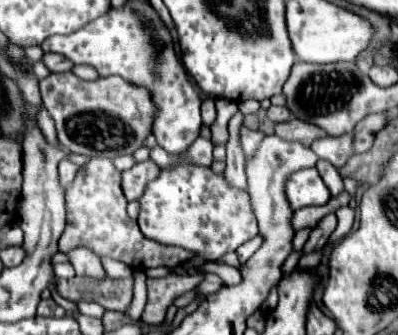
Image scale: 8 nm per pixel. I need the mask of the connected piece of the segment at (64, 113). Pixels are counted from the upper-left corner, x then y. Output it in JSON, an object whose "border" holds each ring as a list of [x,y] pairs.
{"border":[[[61,72],[39,80],[39,88],[43,106],[55,120],[59,142],[73,154],[83,154],[89,158],[117,158],[123,154],[133,154],[143,146],[145,136],[151,132],[153,104],[149,94],[139,86],[123,82],[119,76],[87,82],[79,80],[73,72]]]}

